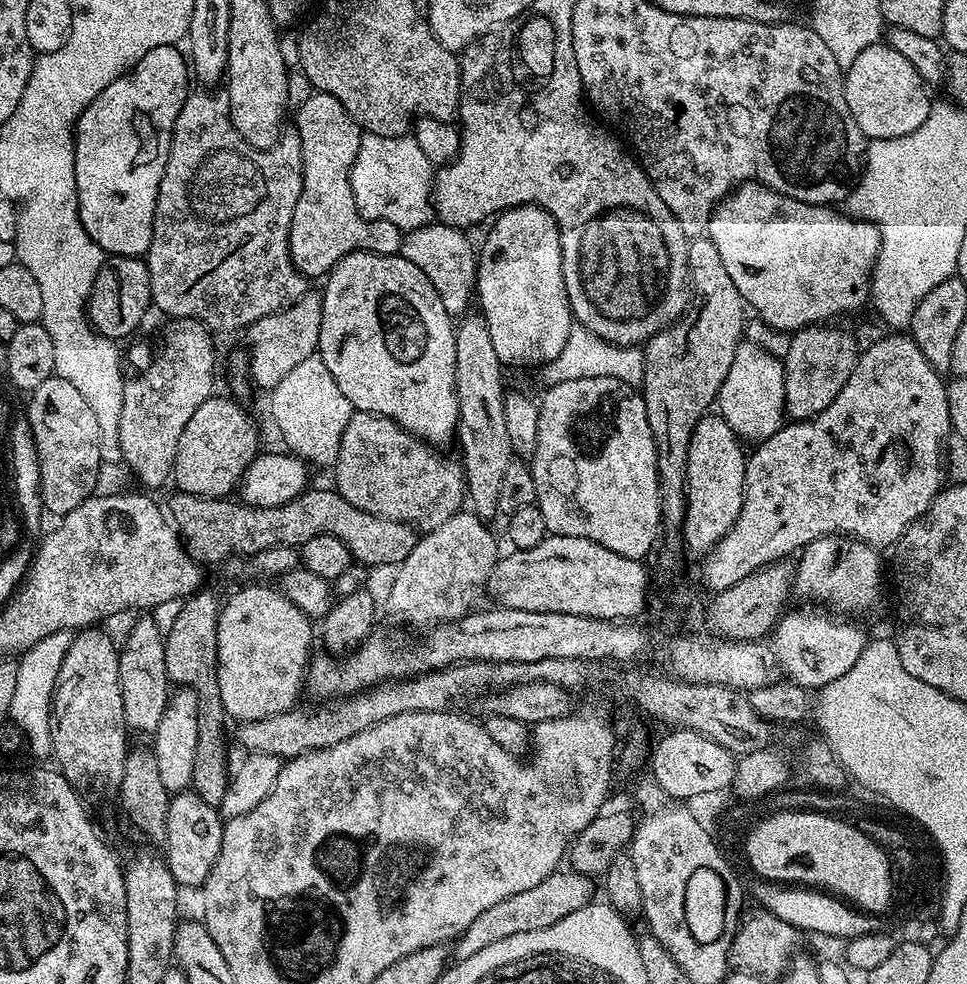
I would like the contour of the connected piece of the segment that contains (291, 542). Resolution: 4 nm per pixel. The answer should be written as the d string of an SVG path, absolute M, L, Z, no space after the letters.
M309 487L298 498L269 508L255 508L236 498L211 500L176 490L172 501L166 504L166 512L193 560L204 566L216 564L219 560L227 561L229 557L252 556L267 547L295 548L310 542L310 538L318 538L318 534L323 532L336 536L360 566L399 566L406 554L414 550L417 529L409 524L366 514L366 510L358 510L351 502L346 502L340 492L328 488Z

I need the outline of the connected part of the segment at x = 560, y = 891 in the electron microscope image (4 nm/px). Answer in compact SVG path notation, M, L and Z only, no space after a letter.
M557 870L542 878L542 882L531 890L521 890L518 894L510 894L510 898L502 898L502 902L482 910L482 914L478 914L478 918L474 918L474 922L470 922L467 930L458 937L454 944L455 959L470 958L470 954L502 938L529 930L542 930L545 926L554 926L554 922L562 922L566 914L574 914L574 910L582 910L582 906L593 903L592 884L593 877L584 876L581 872Z

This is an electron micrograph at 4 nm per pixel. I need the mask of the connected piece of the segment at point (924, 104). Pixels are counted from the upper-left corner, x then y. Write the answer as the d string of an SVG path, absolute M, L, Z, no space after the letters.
M887 42L872 44L862 50L854 64L844 72L844 93L846 106L850 106L850 114L854 114L854 122L858 122L858 130L869 141L886 138L902 138L922 122L926 122L926 114L930 114L933 101L928 100L929 89L924 80L910 66L898 50L894 50Z

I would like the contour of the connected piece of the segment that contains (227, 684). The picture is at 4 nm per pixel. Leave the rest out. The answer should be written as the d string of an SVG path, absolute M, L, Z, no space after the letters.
M252 582L247 586L237 587L238 590L229 598L228 601L219 605L219 616L217 618L217 680L218 687L221 691L222 706L225 707L227 715L236 722L243 722L245 720L261 720L262 718L270 718L274 714L282 714L283 712L290 712L297 707L296 700L302 696L302 689L306 684L306 673L308 670L308 662L313 655L312 649L312 628L314 628L313 621L308 619L308 616L302 610L298 610L298 606L294 606L294 602L290 602L290 598L286 598L284 593L277 590L275 587L267 588L267 583Z

